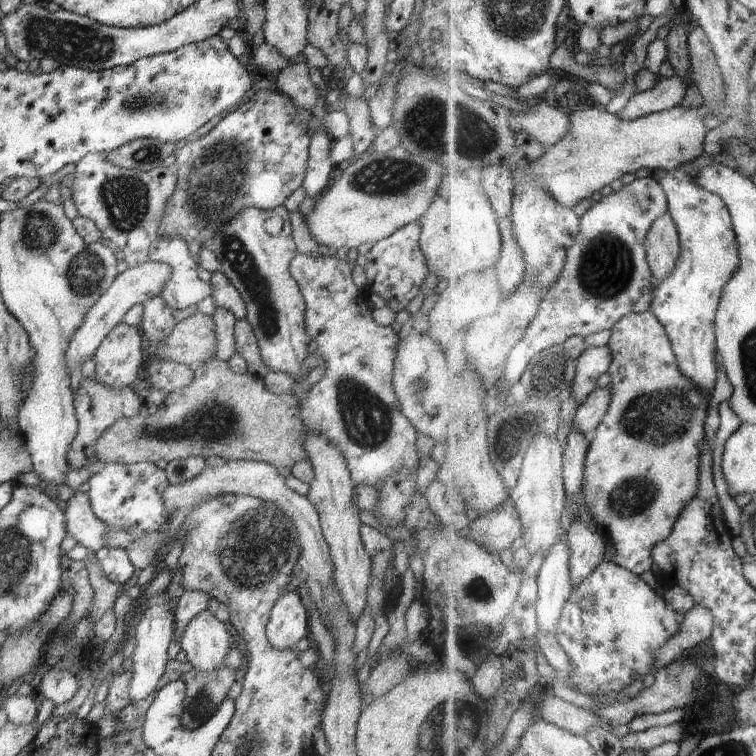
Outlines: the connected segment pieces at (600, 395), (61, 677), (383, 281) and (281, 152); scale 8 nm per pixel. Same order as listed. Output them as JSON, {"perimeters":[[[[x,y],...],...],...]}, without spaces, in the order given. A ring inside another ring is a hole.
{"perimeters":[[[[611,386],[602,387],[596,390],[588,402],[577,410],[574,423],[584,434],[593,435],[597,428],[604,422],[604,418],[612,406],[614,390]]],[[[52,667],[42,676],[38,692],[55,705],[61,705],[72,700],[79,688],[77,675]]],[[[408,224],[393,232],[388,238],[373,244],[365,255],[364,267],[366,280],[369,283],[367,293],[380,294],[386,301],[387,307],[396,314],[408,308],[410,302],[418,298],[428,298],[433,290],[426,259],[420,250],[420,236],[420,224]]],[[[259,90],[238,110],[224,115],[207,134],[178,149],[171,160],[178,168],[178,182],[172,198],[168,199],[164,220],[160,222],[160,238],[180,236],[189,245],[206,247],[212,236],[240,210],[248,207],[274,210],[283,206],[286,198],[304,182],[311,139],[308,122],[312,119],[311,111],[298,108],[281,91]]]]}

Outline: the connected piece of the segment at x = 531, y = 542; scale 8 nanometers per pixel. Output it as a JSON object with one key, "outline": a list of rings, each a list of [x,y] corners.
{"outline":[[[546,432],[536,436],[527,450],[520,482],[514,490],[511,490],[512,502],[516,504],[516,510],[520,512],[522,518],[526,548],[533,554],[540,554],[540,552],[546,552],[546,555],[550,554],[556,542],[567,532],[562,526],[564,512],[569,510],[568,498],[566,498],[568,492],[565,480],[564,453],[565,448],[558,442],[557,436],[548,436]]]}

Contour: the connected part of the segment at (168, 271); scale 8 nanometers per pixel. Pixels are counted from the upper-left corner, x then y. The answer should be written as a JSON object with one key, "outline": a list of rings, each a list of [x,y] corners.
{"outline":[[[146,262],[140,266],[128,267],[124,272],[118,273],[112,286],[88,310],[88,314],[84,316],[84,322],[70,340],[68,350],[66,350],[66,364],[68,364],[70,375],[80,364],[93,358],[104,337],[108,336],[108,332],[116,324],[123,322],[124,315],[132,306],[143,305],[148,300],[160,296],[160,292],[164,290],[164,284],[168,284],[170,276],[172,276],[172,268],[164,262]]]}

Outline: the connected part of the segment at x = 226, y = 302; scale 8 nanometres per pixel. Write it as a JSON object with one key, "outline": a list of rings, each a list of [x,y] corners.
{"outline":[[[221,270],[214,272],[209,282],[212,282],[211,298],[217,308],[230,310],[237,320],[247,318],[244,300]]]}

